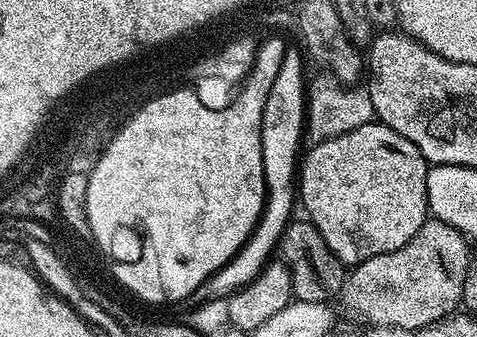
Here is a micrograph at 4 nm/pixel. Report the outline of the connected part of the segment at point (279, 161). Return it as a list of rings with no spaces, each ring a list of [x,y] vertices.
[[[290,45],[285,48],[282,64],[277,76],[274,77],[274,84],[270,87],[270,94],[262,113],[263,175],[266,198],[260,220],[247,242],[236,252],[235,258],[224,264],[210,280],[204,282],[198,289],[194,289],[190,299],[197,306],[210,300],[225,298],[248,284],[261,271],[264,264],[269,262],[270,253],[275,252],[291,220],[292,205],[296,203],[296,174],[300,155],[298,149],[306,127],[306,86],[304,87],[302,75],[302,59],[304,60],[304,57],[298,47],[296,49]]]

